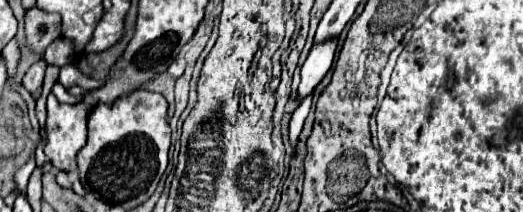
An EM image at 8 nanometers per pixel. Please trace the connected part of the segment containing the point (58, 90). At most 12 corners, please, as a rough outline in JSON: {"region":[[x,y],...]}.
{"region":[[59,82],[51,92],[61,103],[75,104],[78,98],[70,95]]}

